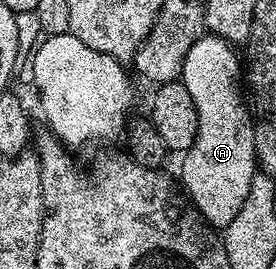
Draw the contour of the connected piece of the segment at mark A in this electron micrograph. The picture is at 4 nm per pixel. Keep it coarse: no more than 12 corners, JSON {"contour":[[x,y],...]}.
{"contour":[[222,38],[190,46],[180,80],[198,110],[184,195],[214,230],[258,171],[242,60]]}

